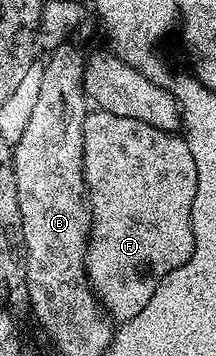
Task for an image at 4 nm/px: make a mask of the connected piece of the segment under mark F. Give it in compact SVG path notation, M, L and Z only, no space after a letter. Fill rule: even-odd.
M100 110L90 111L83 122L83 156L85 158L85 190L89 194L89 213L93 215L93 224L89 227L89 246L85 255L85 272L89 275L89 285L101 302L101 307L114 321L124 322L135 318L147 302L151 302L151 294L159 290L159 286L179 266L183 266L191 258L195 238L191 226L191 206L195 202L197 190L197 170L195 158L191 158L189 144L184 135L177 132L164 132L155 126L147 126L147 122L139 122L135 118L119 118L119 114L111 114Z

